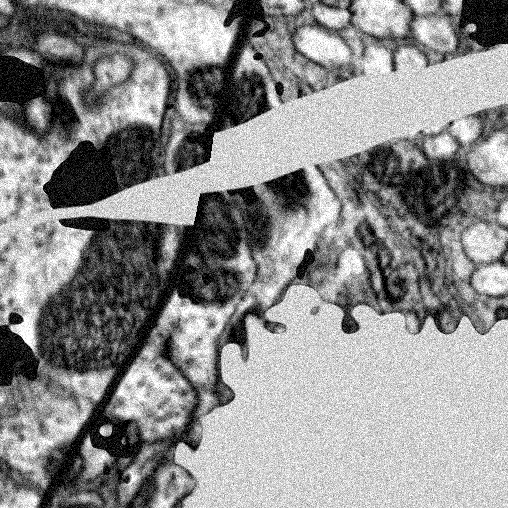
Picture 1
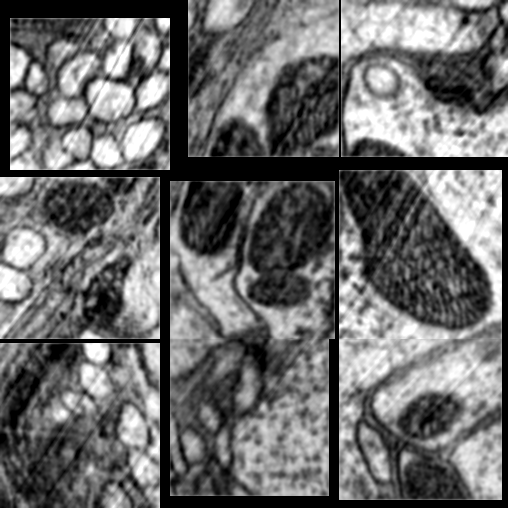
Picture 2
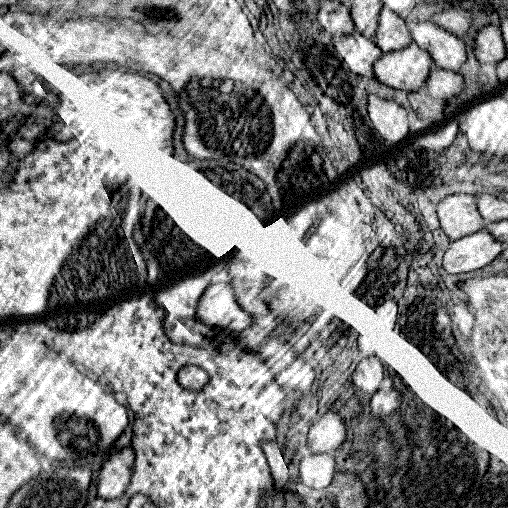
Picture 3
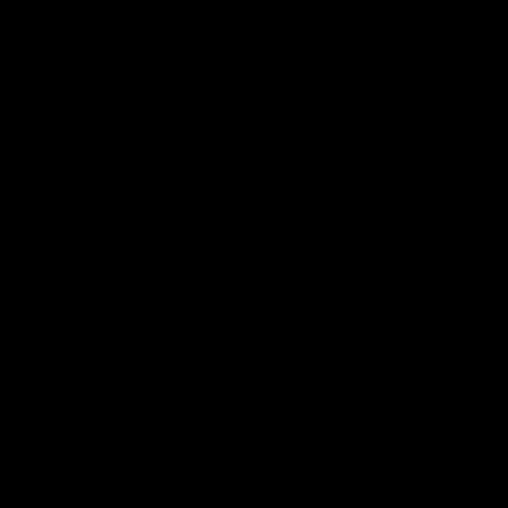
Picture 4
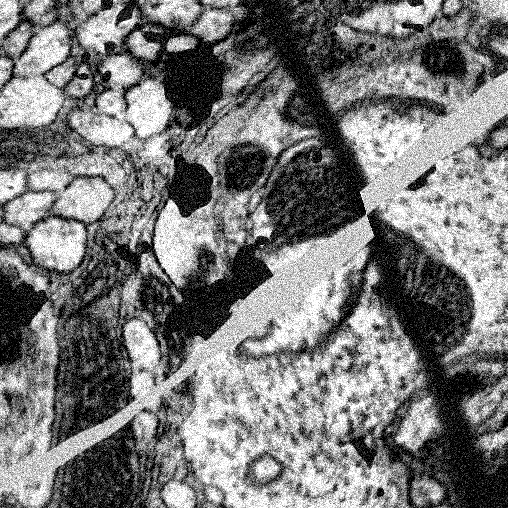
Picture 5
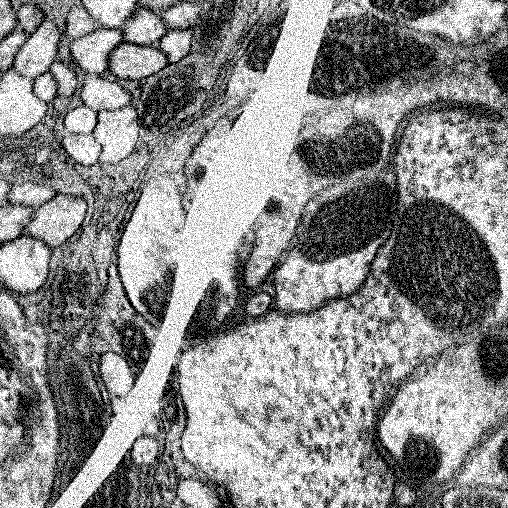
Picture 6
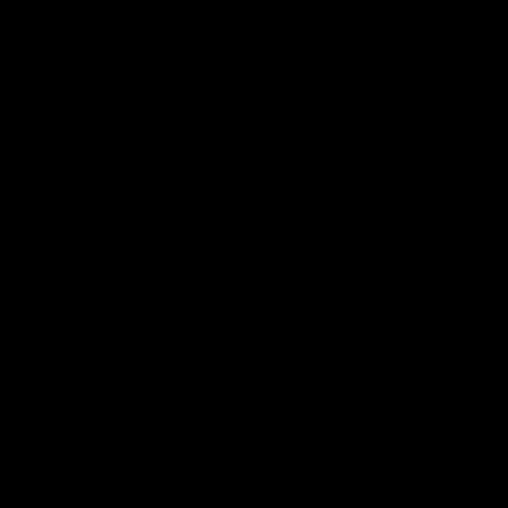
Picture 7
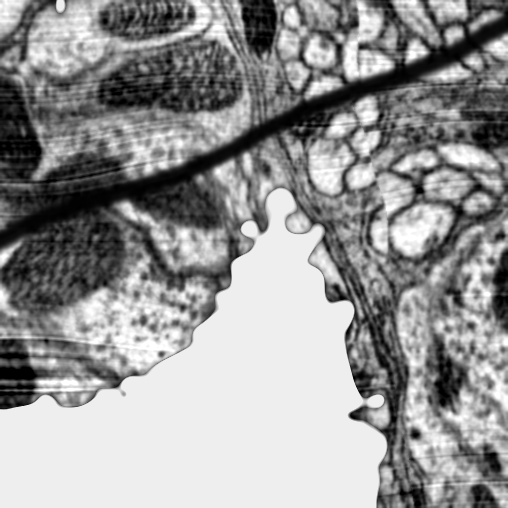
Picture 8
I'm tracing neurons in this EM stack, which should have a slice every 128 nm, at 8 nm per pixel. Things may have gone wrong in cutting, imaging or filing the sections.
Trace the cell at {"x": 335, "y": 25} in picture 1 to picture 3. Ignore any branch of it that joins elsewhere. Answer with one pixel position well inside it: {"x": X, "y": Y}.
{"x": 358, "y": 52}

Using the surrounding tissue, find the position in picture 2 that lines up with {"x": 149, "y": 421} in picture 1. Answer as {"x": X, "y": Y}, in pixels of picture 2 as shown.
{"x": 355, "y": 382}

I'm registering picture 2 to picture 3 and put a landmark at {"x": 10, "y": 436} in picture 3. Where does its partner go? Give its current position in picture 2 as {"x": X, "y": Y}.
{"x": 482, "y": 430}

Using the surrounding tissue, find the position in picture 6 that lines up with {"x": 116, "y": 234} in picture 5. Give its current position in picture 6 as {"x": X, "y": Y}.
{"x": 72, "y": 257}

